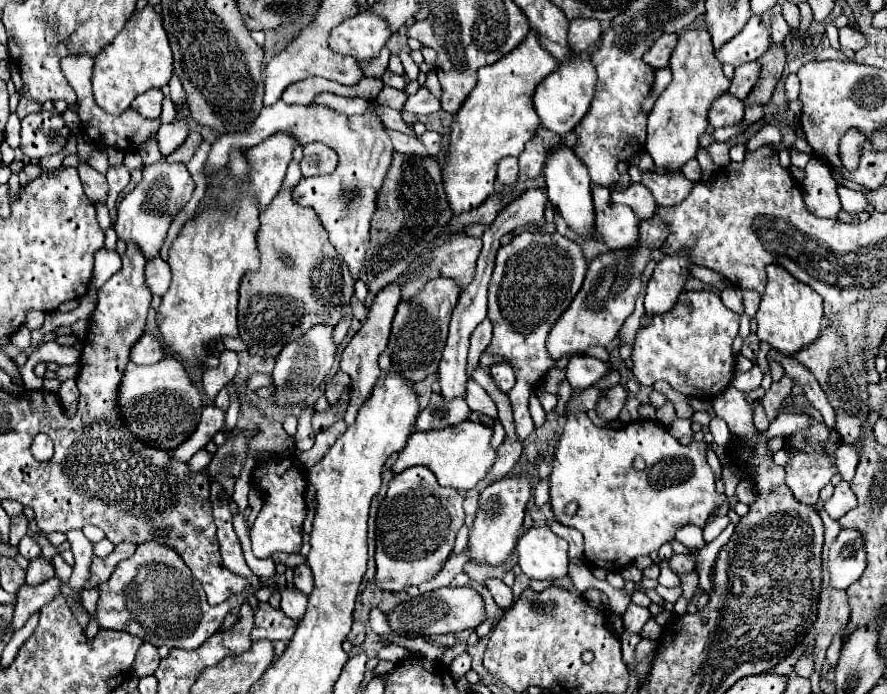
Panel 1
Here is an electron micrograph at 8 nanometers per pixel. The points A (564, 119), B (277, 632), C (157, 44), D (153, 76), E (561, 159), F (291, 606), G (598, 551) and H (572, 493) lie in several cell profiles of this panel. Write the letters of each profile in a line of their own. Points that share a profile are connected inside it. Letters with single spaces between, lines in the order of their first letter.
A
B
C D
E
F
G H

